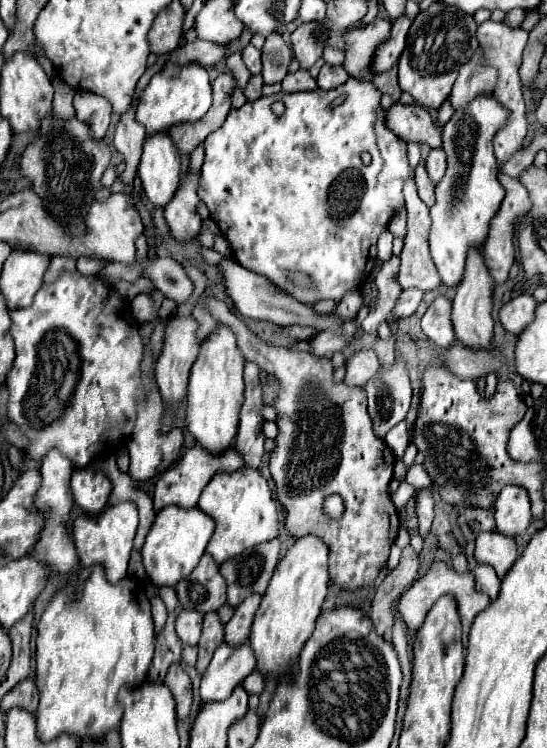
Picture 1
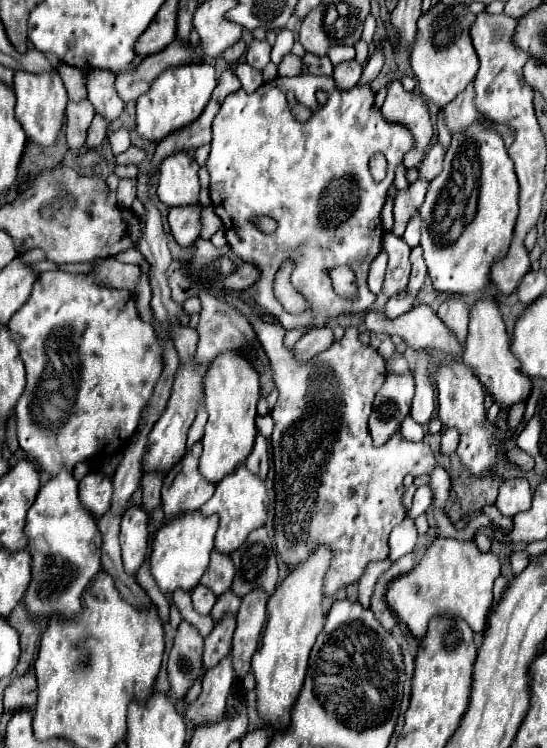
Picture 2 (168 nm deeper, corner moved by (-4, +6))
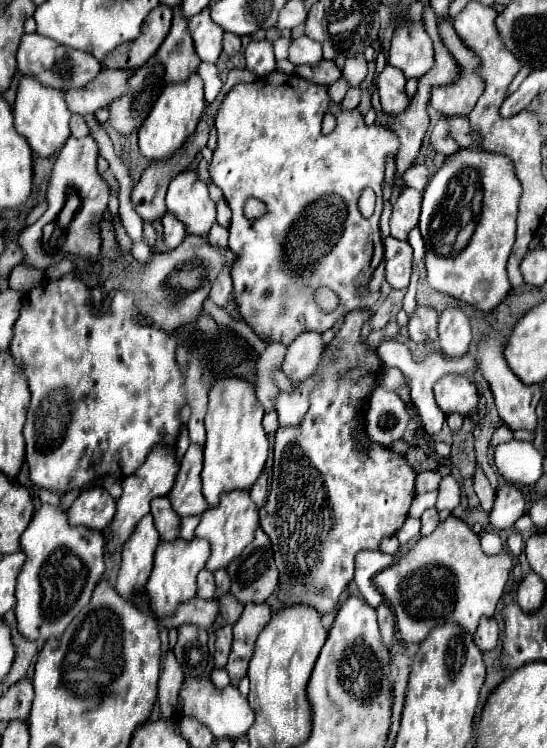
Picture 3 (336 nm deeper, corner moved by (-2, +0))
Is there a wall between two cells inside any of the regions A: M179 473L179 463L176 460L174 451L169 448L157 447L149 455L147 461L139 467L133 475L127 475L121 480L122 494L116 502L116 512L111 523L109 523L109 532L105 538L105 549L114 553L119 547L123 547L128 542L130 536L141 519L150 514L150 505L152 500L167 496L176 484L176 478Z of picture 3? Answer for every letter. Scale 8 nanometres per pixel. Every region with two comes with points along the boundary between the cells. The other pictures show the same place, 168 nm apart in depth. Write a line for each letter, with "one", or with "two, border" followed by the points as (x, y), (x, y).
A: one

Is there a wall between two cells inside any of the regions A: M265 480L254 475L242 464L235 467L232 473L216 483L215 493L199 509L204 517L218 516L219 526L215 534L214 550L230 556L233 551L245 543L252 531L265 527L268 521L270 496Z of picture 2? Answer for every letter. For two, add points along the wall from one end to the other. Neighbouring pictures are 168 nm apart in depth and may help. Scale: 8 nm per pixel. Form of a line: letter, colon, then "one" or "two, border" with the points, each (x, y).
A: one

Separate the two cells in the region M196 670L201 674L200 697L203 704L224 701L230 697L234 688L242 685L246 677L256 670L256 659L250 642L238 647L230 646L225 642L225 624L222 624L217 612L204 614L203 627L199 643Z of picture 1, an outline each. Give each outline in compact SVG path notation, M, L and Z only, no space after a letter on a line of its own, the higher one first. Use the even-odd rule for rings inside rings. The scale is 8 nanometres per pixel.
M217 612L204 614L203 627L197 648L199 650L196 662L196 670L203 674L214 656L214 652L219 645L225 642L225 624L222 624Z
M250 642L238 647L228 643L219 645L212 660L201 674L200 697L203 704L224 701L234 688L242 685L246 677L256 670L256 659Z

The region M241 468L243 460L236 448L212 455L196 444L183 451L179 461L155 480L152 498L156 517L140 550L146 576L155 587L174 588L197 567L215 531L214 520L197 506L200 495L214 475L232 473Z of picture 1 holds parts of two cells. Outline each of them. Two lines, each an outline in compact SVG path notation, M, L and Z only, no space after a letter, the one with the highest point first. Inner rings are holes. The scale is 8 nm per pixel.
M194 445L191 449L183 451L179 461L155 480L152 498L156 514L169 505L179 505L184 509L193 509L193 507L197 506L202 491L210 483L210 480L214 478L214 475L232 473L241 468L243 468L243 460L236 448L228 449L228 452L221 455L212 455L200 445Z
M169 505L159 511L140 550L146 576L150 582L158 589L174 588L180 580L190 576L204 555L214 531L214 520L198 506L193 509L184 509L179 505Z

